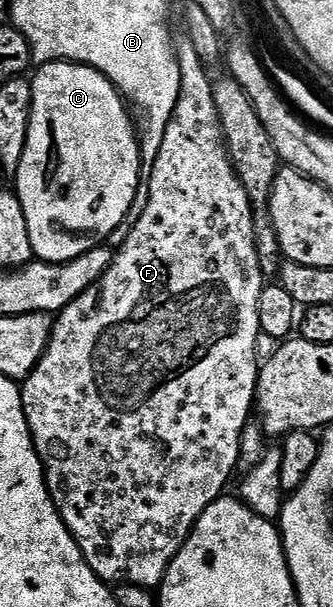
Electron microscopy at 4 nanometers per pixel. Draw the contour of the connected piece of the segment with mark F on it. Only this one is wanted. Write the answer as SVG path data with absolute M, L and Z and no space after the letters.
M186 34L180 38L175 44L181 71L179 102L171 114L171 122L165 127L163 146L159 146L159 154L147 172L147 210L143 210L143 218L135 222L135 230L127 234L127 242L123 242L123 246L113 252L113 261L101 275L99 283L92 284L86 292L79 294L79 298L75 298L75 302L56 313L47 350L32 374L21 384L27 426L33 435L33 445L39 454L41 465L45 468L45 481L53 505L57 507L67 530L81 547L83 558L94 574L110 586L134 584L150 590L160 585L169 563L185 545L189 531L196 526L203 510L207 510L211 502L222 496L228 489L225 487L228 486L229 479L237 472L239 442L245 425L250 423L257 398L257 340L262 339L257 311L259 294L267 283L259 266L257 221L253 218L253 203L249 201L243 182L237 177L225 145L219 110L215 110L210 69L200 60L198 51L191 44L191 38Z

